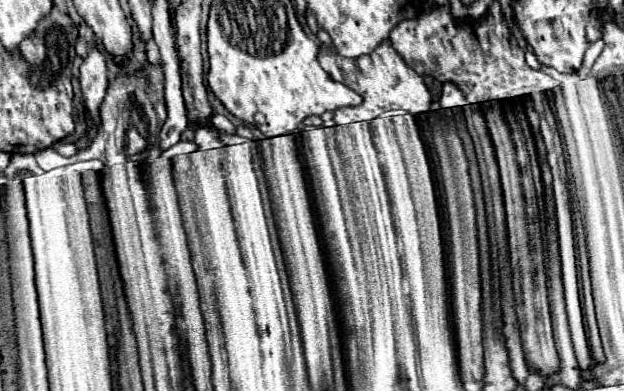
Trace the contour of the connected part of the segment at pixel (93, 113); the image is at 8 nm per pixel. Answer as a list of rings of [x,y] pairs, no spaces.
[[[97,48],[89,50],[89,56],[83,60],[79,80],[81,80],[85,110],[89,118],[99,126],[101,124],[99,106],[107,92],[107,66],[105,66],[105,56]]]

